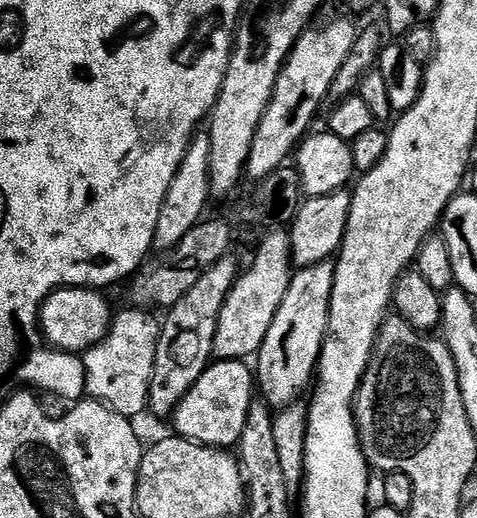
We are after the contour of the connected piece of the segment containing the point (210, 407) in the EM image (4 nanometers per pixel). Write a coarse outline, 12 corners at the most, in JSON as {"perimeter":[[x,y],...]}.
{"perimeter":[[245,360],[210,363],[171,417],[176,435],[232,449],[255,403]]}

